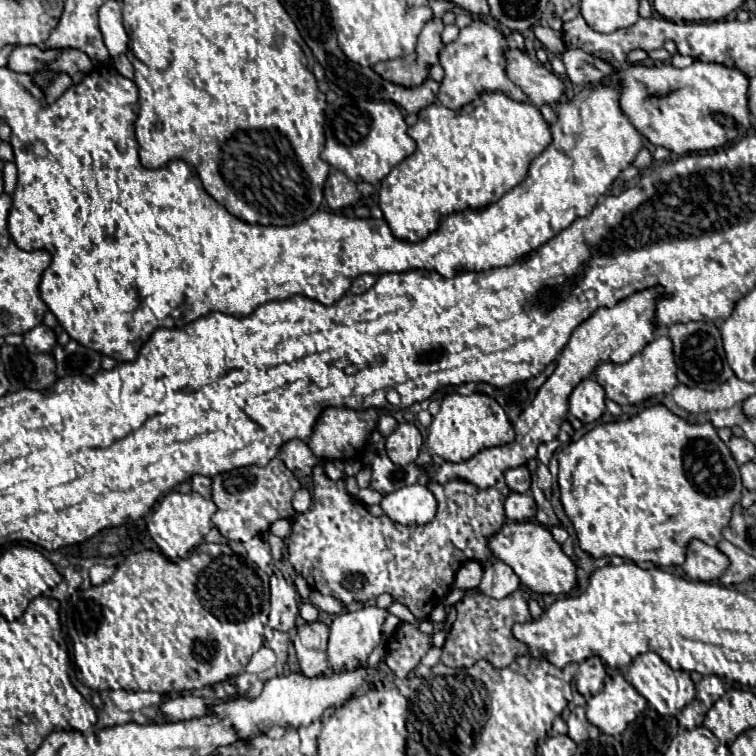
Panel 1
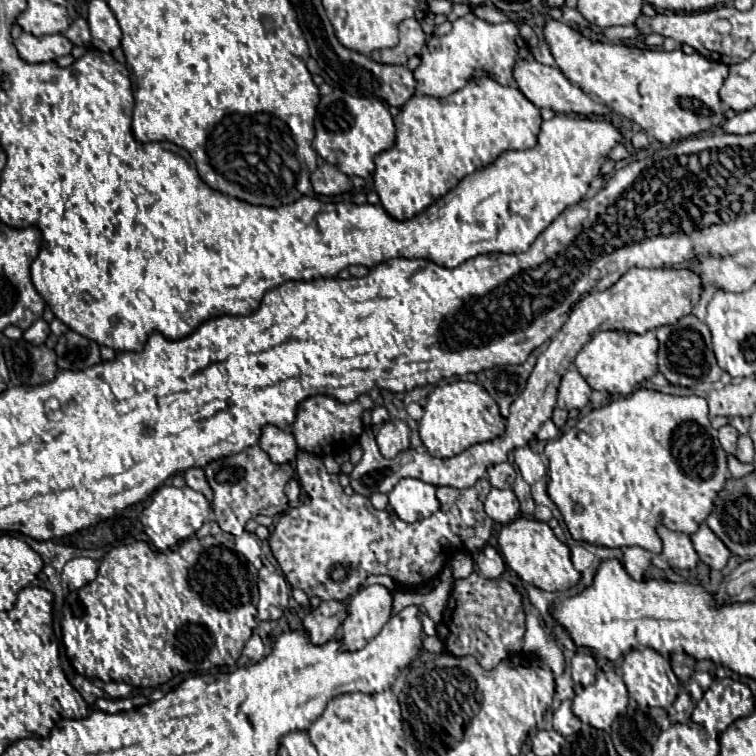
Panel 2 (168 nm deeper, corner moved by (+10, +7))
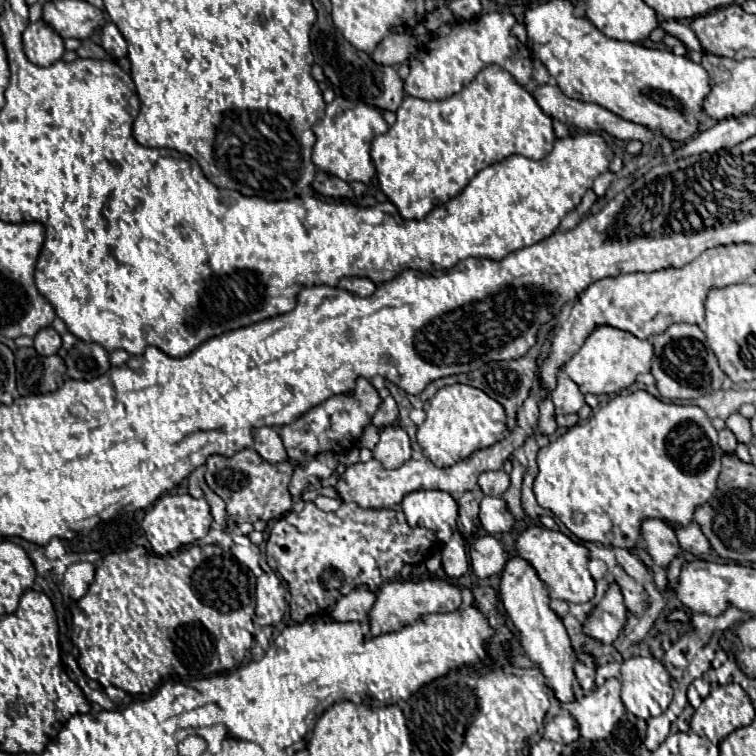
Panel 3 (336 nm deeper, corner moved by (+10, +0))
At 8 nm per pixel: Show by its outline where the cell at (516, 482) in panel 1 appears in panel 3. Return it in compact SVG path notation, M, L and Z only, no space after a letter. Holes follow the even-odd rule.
M486 471L478 477L478 487L484 495L500 497L510 487L510 477L504 471Z

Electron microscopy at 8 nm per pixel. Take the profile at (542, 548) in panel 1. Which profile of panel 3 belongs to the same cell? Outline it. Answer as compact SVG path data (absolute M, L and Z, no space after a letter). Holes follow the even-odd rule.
M538 525L528 527L516 541L516 553L532 563L542 581L548 585L552 599L586 603L594 597L594 579L588 571L590 551L582 543L572 541L568 535Z

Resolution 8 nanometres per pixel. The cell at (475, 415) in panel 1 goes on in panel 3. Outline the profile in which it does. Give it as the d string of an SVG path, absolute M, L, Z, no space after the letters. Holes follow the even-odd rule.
M448 385L442 387L430 401L426 421L418 427L418 445L436 467L450 467L478 449L490 447L504 439L507 433L504 407L488 397L484 391L470 385Z

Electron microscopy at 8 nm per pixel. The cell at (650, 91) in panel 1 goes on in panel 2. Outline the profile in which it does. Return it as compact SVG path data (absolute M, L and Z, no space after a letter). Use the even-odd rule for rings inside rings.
M556 20L546 22L544 36L558 68L570 82L578 84L584 92L596 94L610 110L636 122L664 146L706 132L712 126L722 126L726 120L718 94L728 78L726 64L708 60L698 52L684 54L680 48L668 52L590 42L568 24Z

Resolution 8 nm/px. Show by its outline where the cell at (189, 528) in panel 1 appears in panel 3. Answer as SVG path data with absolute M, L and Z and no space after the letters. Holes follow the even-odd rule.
M166 493L146 513L146 517L142 521L142 529L146 531L146 537L148 537L154 553L164 556L178 550L182 545L190 545L190 543L202 539L208 533L210 523L212 523L212 515L210 515L210 507L204 499L196 499L192 495Z

